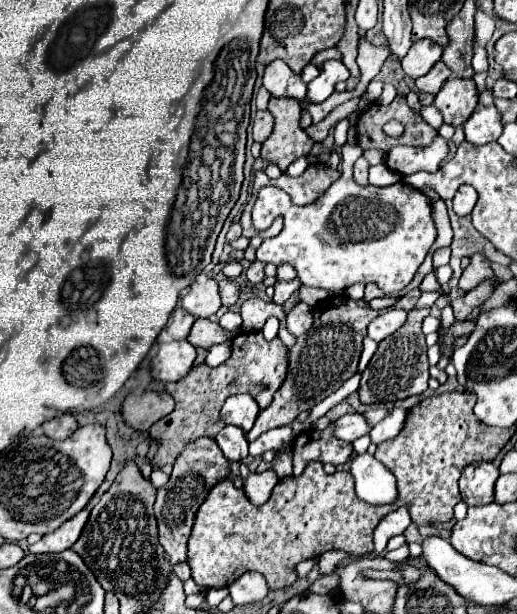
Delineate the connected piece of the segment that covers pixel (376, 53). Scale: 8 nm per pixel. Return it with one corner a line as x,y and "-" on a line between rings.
364,36
360,37
356,61
360,70
362,70
362,76
360,76
360,82
354,90
354,96
360,96
368,88
366,84
380,72
382,62
388,58
388,54
390,54
388,48
375,47

